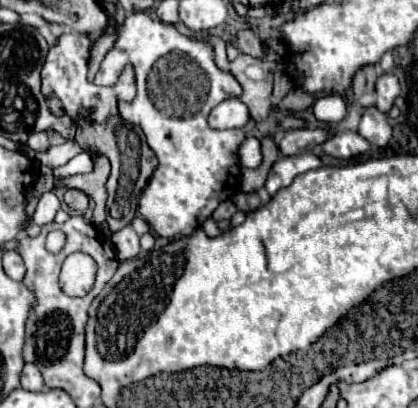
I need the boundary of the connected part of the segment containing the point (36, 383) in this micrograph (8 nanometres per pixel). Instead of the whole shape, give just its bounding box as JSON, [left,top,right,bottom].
[20,363,46,391]

